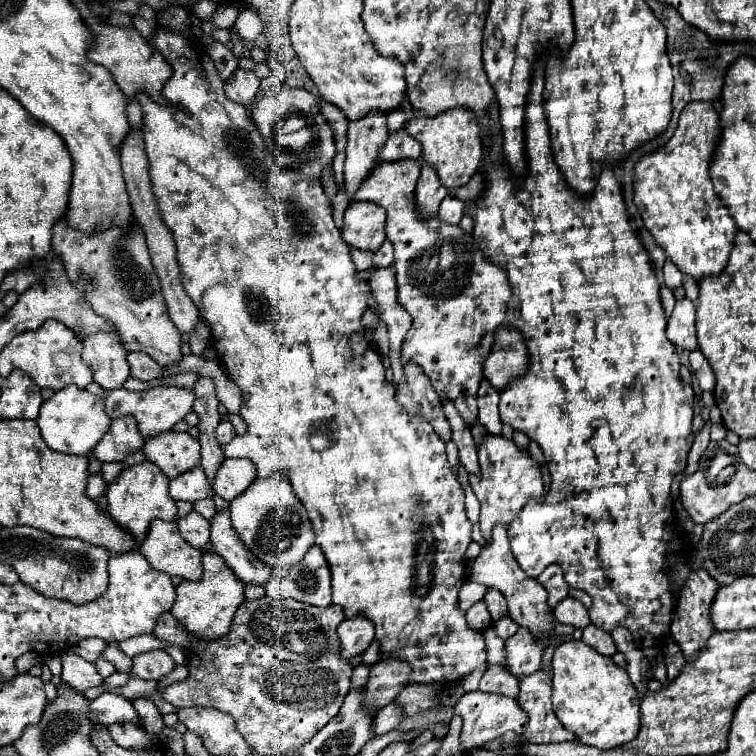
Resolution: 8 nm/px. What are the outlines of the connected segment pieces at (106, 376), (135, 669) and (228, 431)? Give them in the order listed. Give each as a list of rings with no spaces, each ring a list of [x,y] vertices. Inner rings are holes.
[[[94,334],[80,336],[84,342],[82,360],[92,368],[94,382],[104,390],[122,388],[130,376],[130,366],[126,362],[126,350],[116,334]]]
[[[154,650],[154,652],[146,652],[146,654],[138,654],[132,658],[134,666],[132,666],[132,674],[136,674],[138,678],[144,680],[160,680],[162,676],[166,676],[176,662],[170,658],[170,654],[166,654],[164,650]]]
[[[224,420],[224,422],[220,422],[218,424],[218,428],[216,428],[216,440],[218,440],[218,444],[228,444],[232,438],[236,436],[236,430],[234,430],[234,426],[228,422],[228,420]]]

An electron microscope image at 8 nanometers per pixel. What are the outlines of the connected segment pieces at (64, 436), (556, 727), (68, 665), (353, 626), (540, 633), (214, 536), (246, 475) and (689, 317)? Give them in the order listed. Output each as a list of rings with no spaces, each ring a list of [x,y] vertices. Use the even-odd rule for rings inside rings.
[[[72,386],[72,388],[58,390],[50,400],[46,400],[40,408],[40,416],[36,422],[40,426],[44,442],[52,450],[64,452],[64,454],[86,456],[102,440],[102,436],[110,430],[112,420],[104,412],[104,398],[102,396],[94,396],[86,390]]]
[[[538,670],[534,676],[520,680],[518,704],[528,714],[528,726],[524,732],[524,742],[550,744],[550,742],[574,742],[576,736],[566,730],[552,710],[552,686],[548,674]]]
[[[72,650],[62,654],[62,674],[60,674],[62,682],[72,686],[74,690],[88,690],[92,686],[100,686],[104,682],[104,678],[96,672],[96,666],[84,658],[80,658],[78,654],[74,654]]]
[[[356,616],[356,620],[344,620],[338,626],[338,638],[340,638],[340,656],[344,660],[352,660],[366,652],[366,648],[374,640],[374,624],[370,620],[362,620],[362,616]]]
[[[502,526],[494,528],[492,540],[482,548],[480,556],[468,566],[468,580],[500,590],[508,600],[510,618],[518,626],[526,626],[536,638],[546,638],[548,644],[550,642],[556,642],[556,644],[564,642],[564,640],[556,640],[552,608],[548,606],[548,592],[542,588],[542,584],[538,584],[536,580],[530,580],[530,576],[526,576],[522,572],[522,568],[518,568],[518,564],[514,564],[514,556],[512,556],[510,546],[508,546],[506,528],[502,528]]]
[[[228,510],[218,512],[214,516],[212,534],[210,534],[210,542],[214,544],[214,552],[218,556],[222,556],[222,560],[226,562],[226,566],[244,584],[266,586],[268,580],[270,580],[272,568],[266,568],[266,564],[258,562],[258,558],[254,558],[252,552],[246,552],[246,548],[242,548],[242,544],[238,542],[238,538],[234,536],[232,530],[234,528],[230,524]]]
[[[226,458],[222,468],[218,468],[212,488],[220,498],[224,498],[226,502],[232,502],[254,480],[256,480],[256,472],[254,472],[254,464],[250,460]]]
[[[688,298],[676,302],[676,308],[668,318],[668,328],[666,328],[666,334],[674,346],[680,346],[684,350],[698,348],[694,318],[696,318],[694,302],[690,302]]]

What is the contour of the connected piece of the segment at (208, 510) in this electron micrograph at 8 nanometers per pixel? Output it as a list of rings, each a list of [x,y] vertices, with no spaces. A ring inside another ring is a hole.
[[[204,498],[204,500],[194,502],[194,510],[198,514],[202,514],[206,520],[210,520],[216,514],[216,506],[214,506],[214,500],[212,498]]]

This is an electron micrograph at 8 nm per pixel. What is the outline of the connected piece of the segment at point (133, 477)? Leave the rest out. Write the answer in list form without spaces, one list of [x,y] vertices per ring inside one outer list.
[[[150,462],[126,468],[122,472],[122,476],[118,476],[118,480],[114,480],[114,484],[110,484],[108,488],[108,504],[110,504],[110,518],[126,532],[130,532],[134,536],[134,540],[138,544],[144,542],[148,528],[152,524],[152,520],[160,518],[160,520],[176,520],[176,502],[170,500],[168,494],[168,478],[162,476],[162,470]]]

